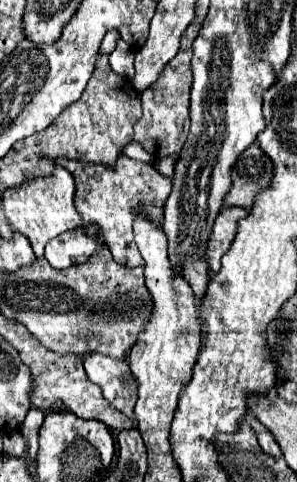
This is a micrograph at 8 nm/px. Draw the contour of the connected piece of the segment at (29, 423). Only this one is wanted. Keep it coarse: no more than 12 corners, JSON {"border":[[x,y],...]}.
{"border":[[41,411],[27,413],[21,435],[31,459],[37,455],[37,431],[43,423]]}

